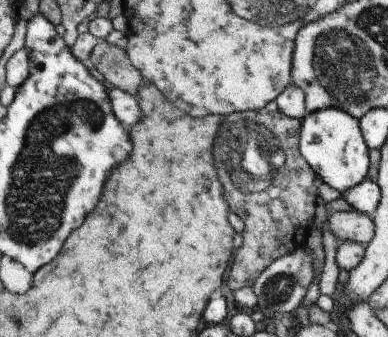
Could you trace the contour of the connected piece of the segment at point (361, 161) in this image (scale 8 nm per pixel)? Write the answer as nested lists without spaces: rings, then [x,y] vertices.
[[[336,107],[307,112],[300,119],[298,150],[315,175],[340,193],[361,183],[369,167],[369,149],[363,141],[358,119]]]

